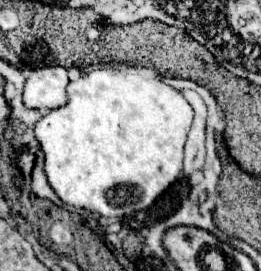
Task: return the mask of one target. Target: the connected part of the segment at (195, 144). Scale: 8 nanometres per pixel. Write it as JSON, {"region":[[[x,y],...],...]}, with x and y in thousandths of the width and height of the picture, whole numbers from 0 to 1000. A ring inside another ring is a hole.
{"region":[[[697,332],[697,354],[743,399],[743,450],[728,465],[720,517],[713,517],[713,561],[705,561],[705,642],[728,649],[736,635],[774,620],[782,576],[789,576],[789,494],[782,494],[789,391],[743,332]]]}

